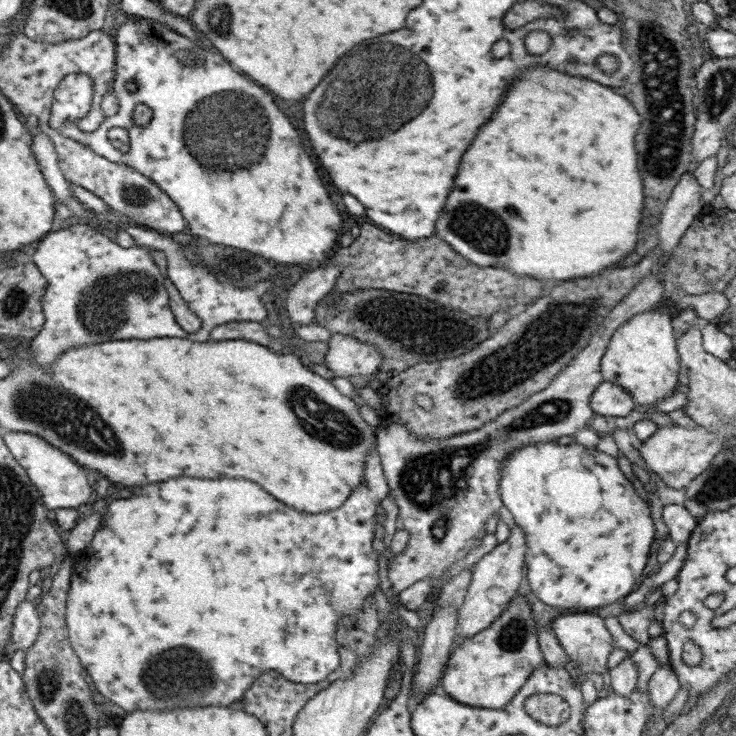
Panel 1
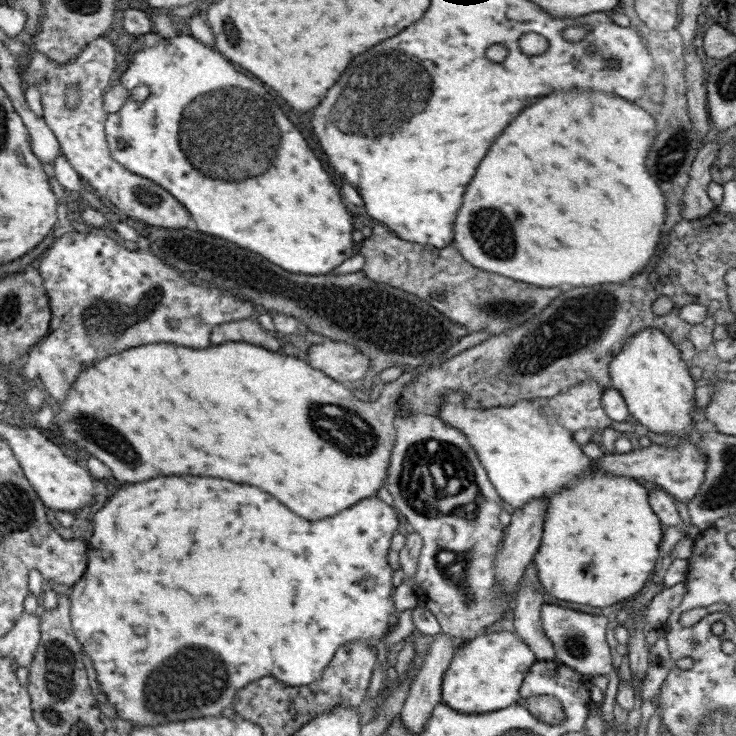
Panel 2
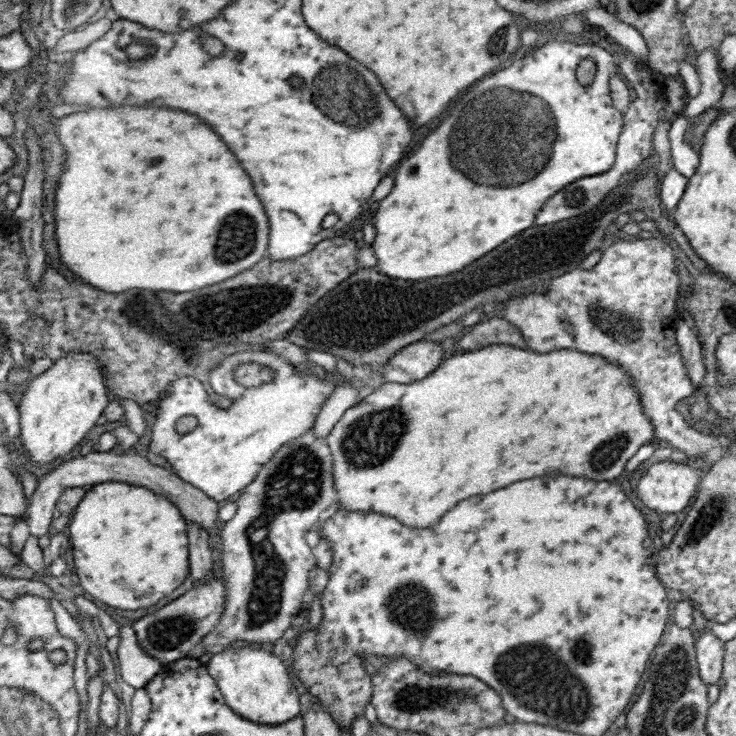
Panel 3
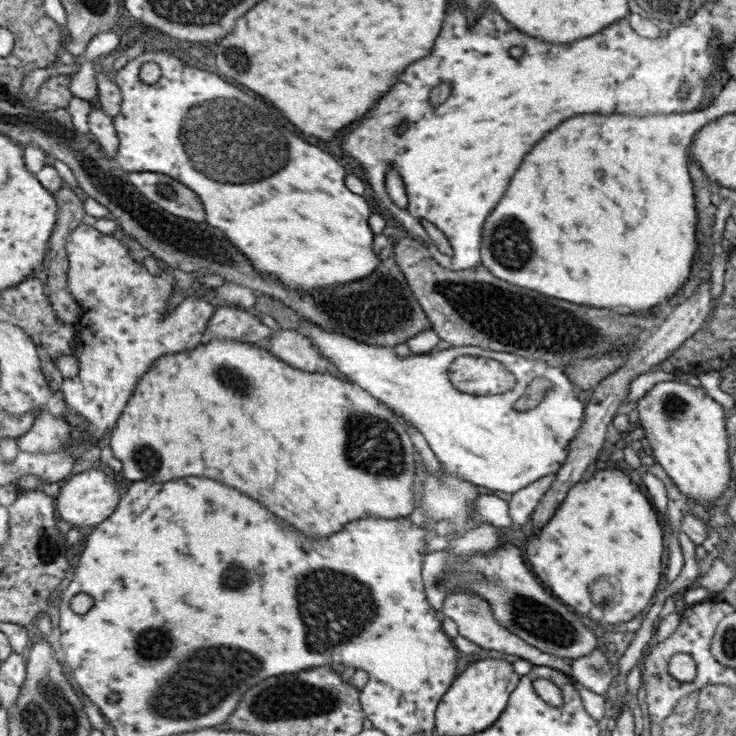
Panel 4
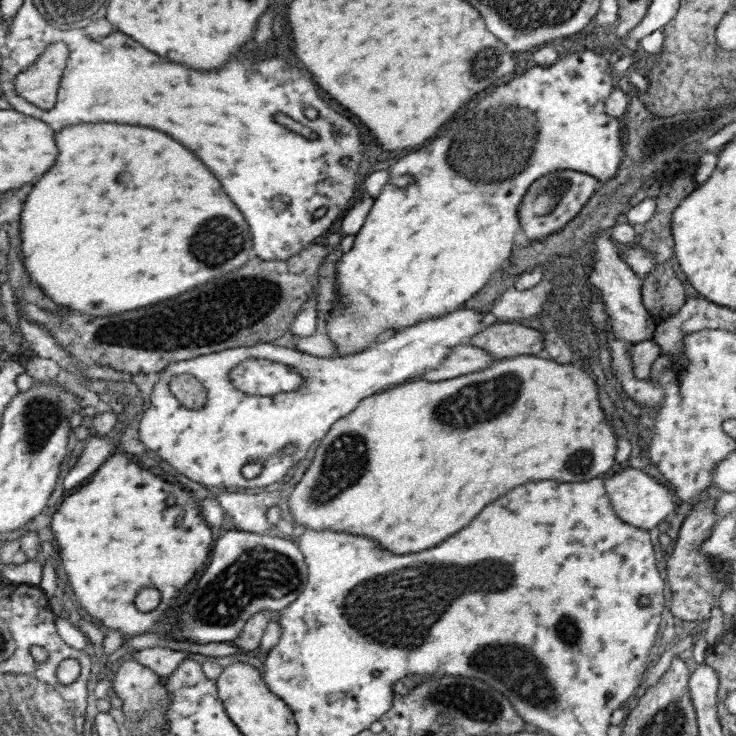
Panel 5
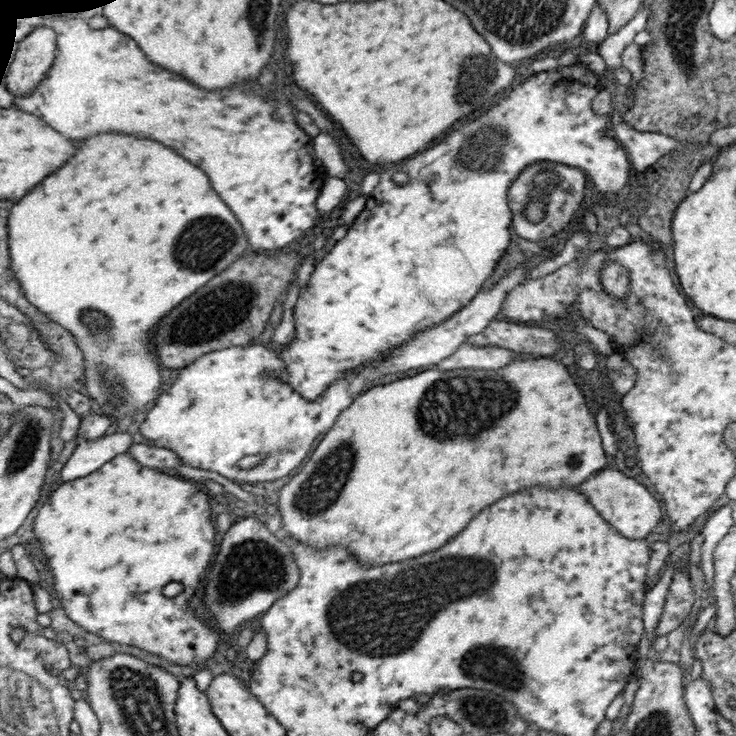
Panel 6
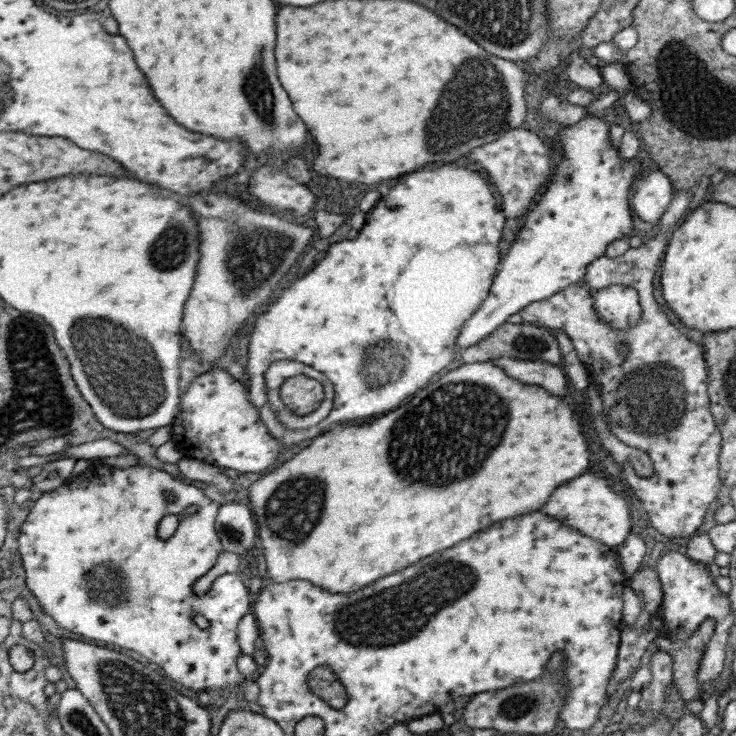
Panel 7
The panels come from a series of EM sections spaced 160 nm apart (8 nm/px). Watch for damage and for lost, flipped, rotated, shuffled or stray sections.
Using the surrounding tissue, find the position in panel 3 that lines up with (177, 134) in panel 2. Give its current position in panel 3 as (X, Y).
(558, 134)

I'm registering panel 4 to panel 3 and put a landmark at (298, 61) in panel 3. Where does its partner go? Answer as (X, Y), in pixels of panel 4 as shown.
(443, 61)

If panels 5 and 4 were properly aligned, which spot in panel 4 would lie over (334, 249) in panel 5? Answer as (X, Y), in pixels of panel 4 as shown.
(403, 247)

